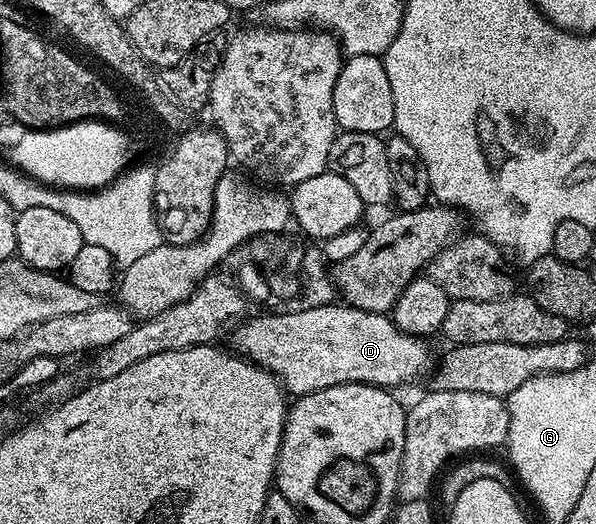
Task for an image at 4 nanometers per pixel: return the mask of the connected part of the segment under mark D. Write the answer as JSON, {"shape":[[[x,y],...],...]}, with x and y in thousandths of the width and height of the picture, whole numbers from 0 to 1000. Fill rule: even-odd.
{"shape":[[[572,574],[505,597],[471,590],[466,601],[416,609],[398,620],[406,624],[389,626],[389,668],[463,716],[473,740],[492,758],[577,731],[621,731],[626,739],[668,742],[705,716],[718,718],[730,693],[730,677],[727,685],[713,656],[718,653],[676,635],[651,599],[622,597]]]}

